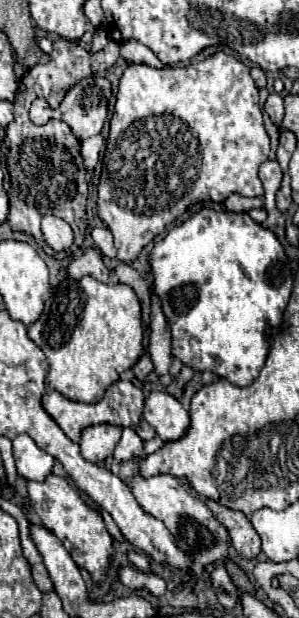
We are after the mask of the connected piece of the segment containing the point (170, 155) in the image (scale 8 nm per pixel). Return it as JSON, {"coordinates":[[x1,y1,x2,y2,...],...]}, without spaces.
{"coordinates":[[218,51,188,67,152,69,144,63,130,63,120,77,98,185,98,217,114,235,118,261,134,261,144,245,196,201,224,203,232,193,264,195,258,167,268,159,268,153,270,139,258,107,258,87,250,77,250,67,242,61]]}

